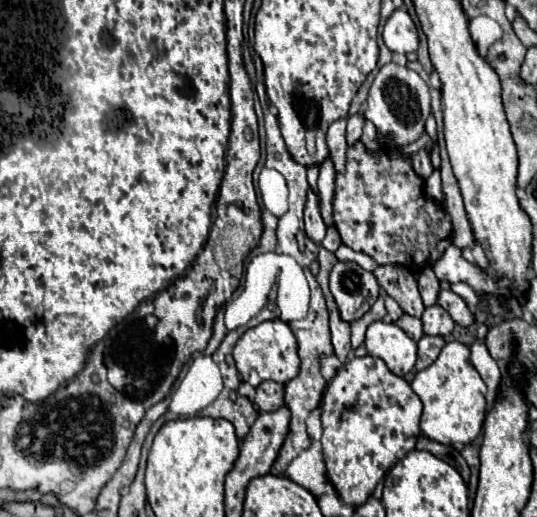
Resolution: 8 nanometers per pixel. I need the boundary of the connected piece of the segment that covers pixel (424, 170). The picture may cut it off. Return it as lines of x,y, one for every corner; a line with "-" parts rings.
422,148
422,150
418,150
416,152
416,156
412,158
412,162
414,162
414,170
420,174
420,176
424,176
424,178
428,178
430,174
432,174
432,162
430,162
430,150
428,148

